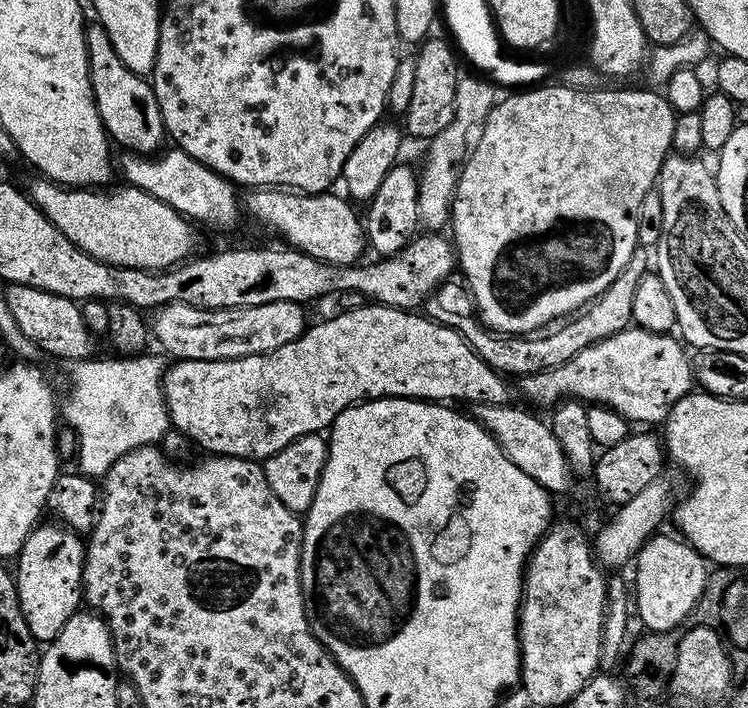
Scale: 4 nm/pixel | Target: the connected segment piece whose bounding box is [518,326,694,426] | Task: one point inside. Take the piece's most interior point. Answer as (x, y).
(641, 374)

